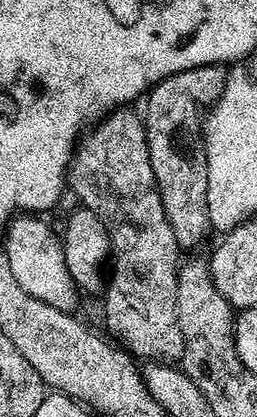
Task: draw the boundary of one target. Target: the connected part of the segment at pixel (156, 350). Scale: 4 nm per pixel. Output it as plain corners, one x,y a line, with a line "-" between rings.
121,106
108,113
102,120
96,121
81,135
76,151
72,154
72,162
68,166
68,175
66,177
67,187
70,192
80,199
79,203
94,210
94,214
98,214
98,218
104,220
105,226
110,234
110,242
112,243
112,251
110,253
110,279
106,284
106,291
103,293
104,299
104,324
117,336
119,343
133,357
141,358
145,356
145,361
159,362
162,364
175,365
177,362
183,361
184,358
184,339
182,338
182,330
178,326
178,314
176,313
176,274
178,271
178,259
176,260
176,252
178,253
178,245
174,238
174,232
170,226
170,222
166,222
166,210
162,210
162,198
160,191
156,185
154,178
154,170
150,164
150,150
148,149
148,139
146,138
146,130
144,129
144,121
139,111
131,112
133,109
128,106

